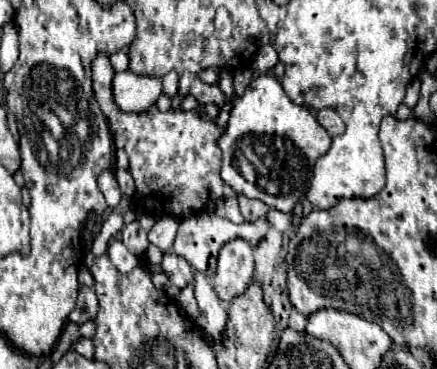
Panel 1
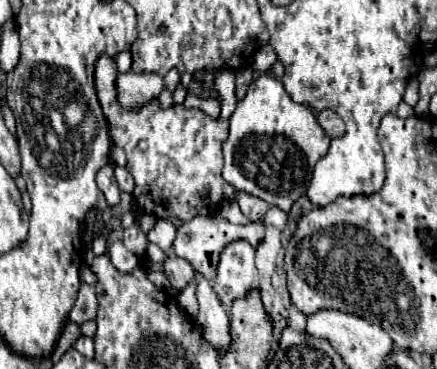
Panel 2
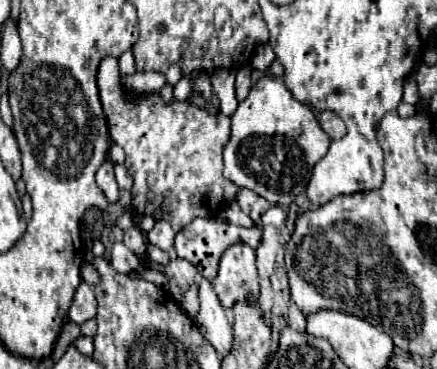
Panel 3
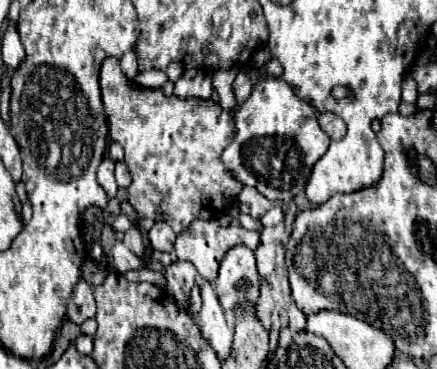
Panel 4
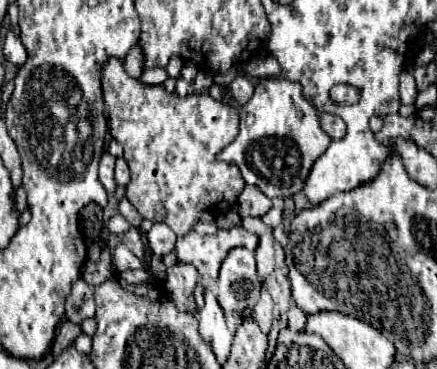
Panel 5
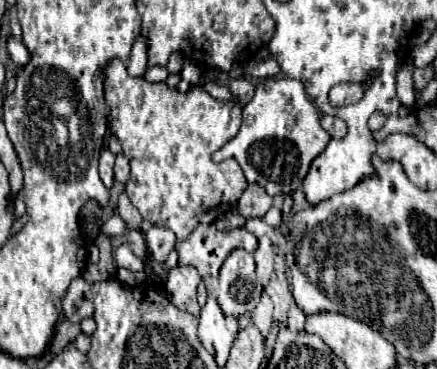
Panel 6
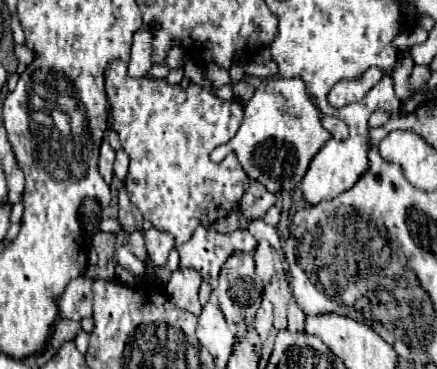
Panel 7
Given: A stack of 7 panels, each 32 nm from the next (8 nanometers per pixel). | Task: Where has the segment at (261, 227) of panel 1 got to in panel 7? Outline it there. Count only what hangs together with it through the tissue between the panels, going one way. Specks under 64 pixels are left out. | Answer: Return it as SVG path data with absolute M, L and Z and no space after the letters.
M200 226L176 250L180 254L180 266L194 268L202 278L218 278L222 264L234 250L256 250L256 238L248 230L220 234L214 226Z

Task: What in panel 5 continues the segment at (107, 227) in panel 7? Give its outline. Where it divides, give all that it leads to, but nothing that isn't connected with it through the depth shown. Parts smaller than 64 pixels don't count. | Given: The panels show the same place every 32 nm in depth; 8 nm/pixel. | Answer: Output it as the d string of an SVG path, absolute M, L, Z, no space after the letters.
M122 214L114 216L114 218L108 222L108 230L110 230L112 234L124 234L128 228L130 228L130 224L128 224L128 220L126 220Z

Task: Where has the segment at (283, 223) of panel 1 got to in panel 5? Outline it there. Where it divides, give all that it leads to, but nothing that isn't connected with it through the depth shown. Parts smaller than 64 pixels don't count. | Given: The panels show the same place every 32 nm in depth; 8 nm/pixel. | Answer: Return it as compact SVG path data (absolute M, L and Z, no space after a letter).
M270 208L270 210L262 216L262 222L264 222L266 226L270 226L270 228L282 224L282 210L280 210L280 208Z

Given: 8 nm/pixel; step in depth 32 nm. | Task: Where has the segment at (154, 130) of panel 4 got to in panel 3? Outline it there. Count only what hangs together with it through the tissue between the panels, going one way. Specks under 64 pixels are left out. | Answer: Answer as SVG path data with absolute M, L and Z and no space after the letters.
M106 56L100 60L98 66L98 90L100 90L100 102L108 120L108 130L112 142L124 148L126 152L126 168L134 178L132 186L132 206L140 216L154 216L156 220L168 220L176 232L188 224L188 220L194 220L196 216L216 216L220 210L236 200L238 188L224 180L222 176L222 148L228 142L230 132L230 118L228 116L212 116L206 110L186 104L186 102L170 102L164 104L160 94L136 100L136 102L124 102L122 100L122 88L120 88L120 70L116 64L116 58Z

